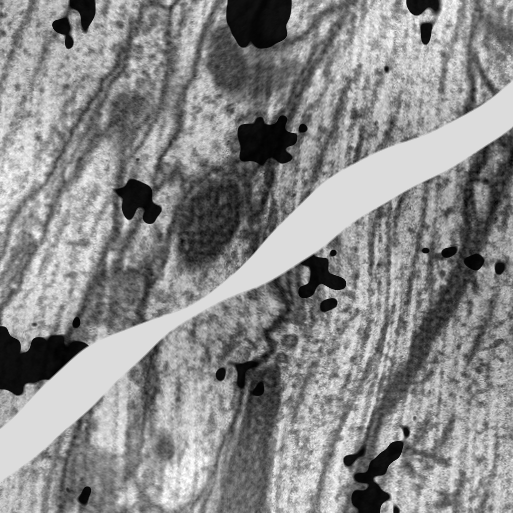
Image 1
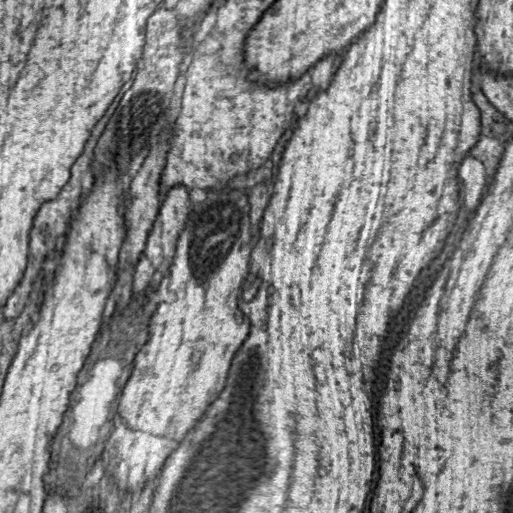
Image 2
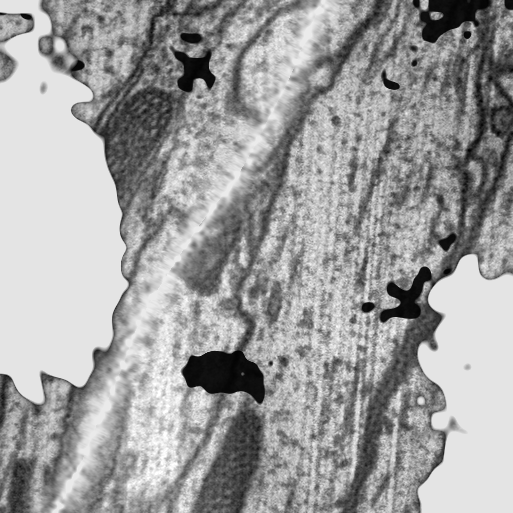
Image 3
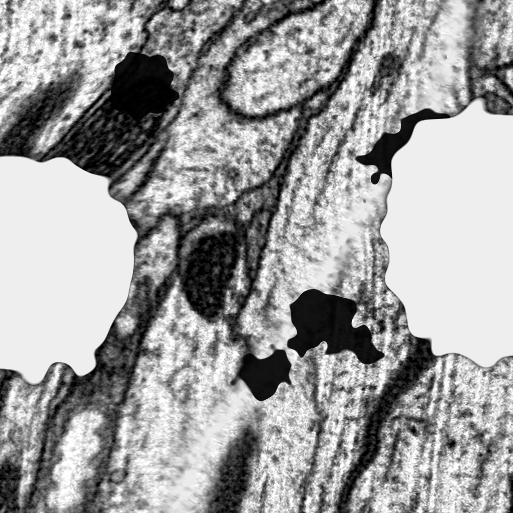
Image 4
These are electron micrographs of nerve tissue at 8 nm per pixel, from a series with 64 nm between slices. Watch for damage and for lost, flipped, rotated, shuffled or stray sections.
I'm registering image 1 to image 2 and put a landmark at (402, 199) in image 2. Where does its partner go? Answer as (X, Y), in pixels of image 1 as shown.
(417, 230)

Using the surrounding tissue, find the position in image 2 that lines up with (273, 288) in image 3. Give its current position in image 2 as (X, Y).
(265, 292)

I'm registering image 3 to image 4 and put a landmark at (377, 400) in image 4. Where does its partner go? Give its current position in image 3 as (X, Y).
(376, 405)

